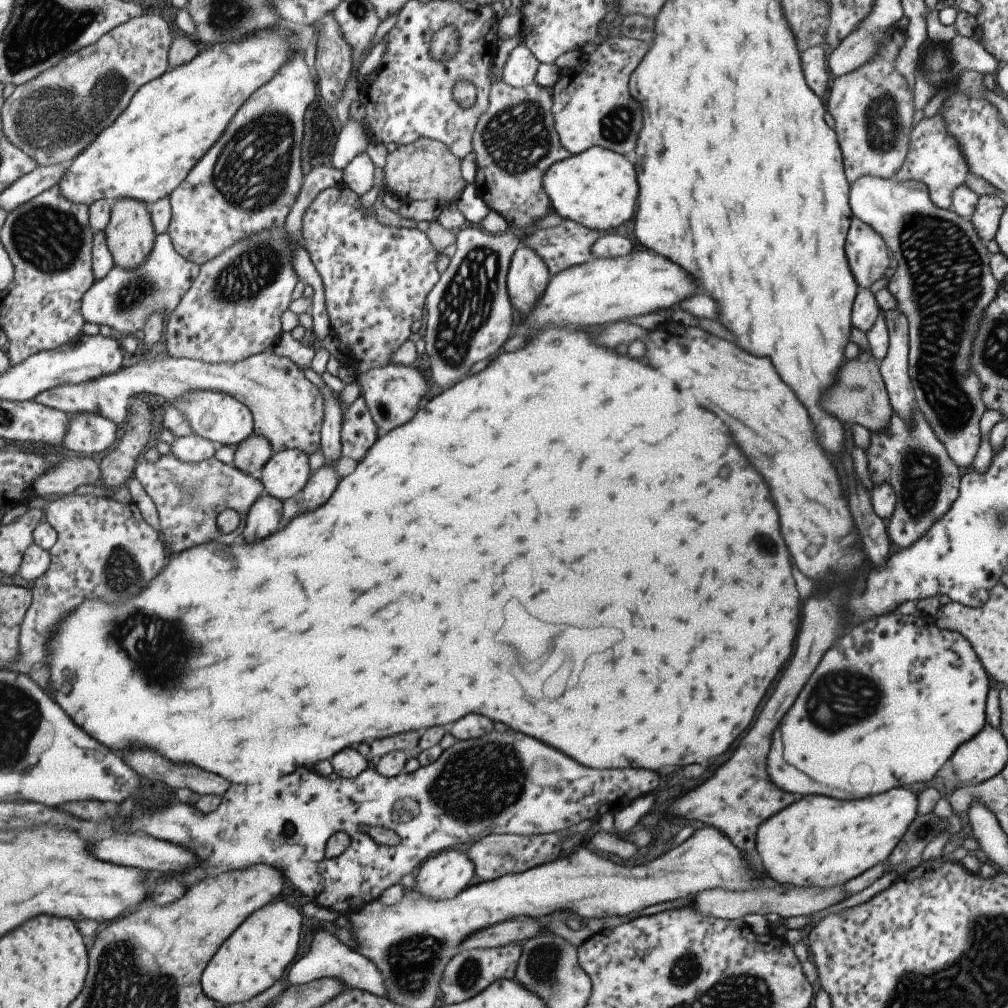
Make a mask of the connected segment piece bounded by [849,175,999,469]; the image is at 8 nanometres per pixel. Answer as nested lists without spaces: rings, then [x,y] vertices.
[[[871,175],[859,177],[849,186],[849,208],[855,218],[868,224],[892,252],[894,274],[888,279],[886,288],[895,298],[897,311],[903,314],[908,324],[907,372],[913,389],[915,406],[943,443],[949,458],[959,468],[971,468],[977,452],[980,434],[978,422],[986,406],[980,395],[977,375],[970,367],[971,342],[979,326],[983,310],[995,298],[998,282],[990,273],[990,255],[981,243],[968,219],[957,216],[950,209],[935,206],[921,182],[897,182]]]

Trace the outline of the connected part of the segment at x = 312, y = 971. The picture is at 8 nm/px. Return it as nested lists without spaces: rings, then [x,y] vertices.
[[[324,929],[313,934],[309,950],[299,960],[295,960],[294,965],[291,966],[290,970],[287,970],[287,974],[285,975],[290,985],[307,985],[311,980],[335,978],[337,982],[347,984],[349,989],[363,990],[385,999],[383,976],[379,974],[377,964],[373,964],[367,958],[363,958],[361,954],[353,952],[351,948],[348,948],[345,944],[341,944],[333,934]]]

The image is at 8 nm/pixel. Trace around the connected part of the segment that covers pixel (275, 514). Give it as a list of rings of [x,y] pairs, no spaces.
[[[263,494],[247,513],[243,538],[247,542],[259,542],[281,528],[281,504],[279,499]]]

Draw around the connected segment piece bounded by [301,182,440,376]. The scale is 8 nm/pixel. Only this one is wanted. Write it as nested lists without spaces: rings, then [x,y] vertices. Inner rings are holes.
[[[340,182],[321,190],[307,206],[301,218],[301,236],[305,251],[323,284],[329,334],[347,346],[352,359],[348,364],[354,369],[355,376],[371,368],[388,366],[389,356],[408,340],[411,324],[421,319],[425,298],[440,276],[439,269],[435,268],[438,253],[425,231],[380,224],[375,219],[374,210],[363,212],[359,198]]]

